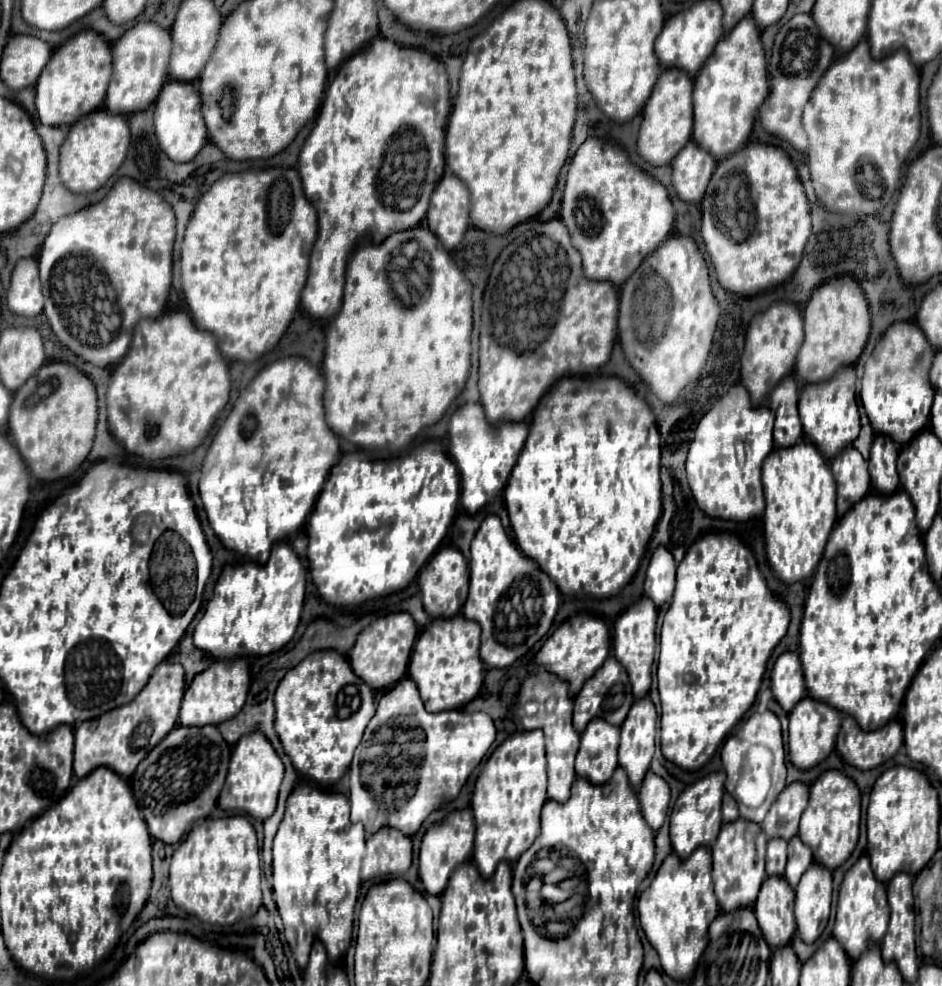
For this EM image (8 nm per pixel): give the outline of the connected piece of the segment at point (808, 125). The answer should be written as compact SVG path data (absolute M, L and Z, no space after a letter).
M862 39L848 53L834 57L834 63L826 69L826 75L818 81L810 103L804 107L802 123L810 141L808 147L808 167L812 177L812 187L818 201L836 213L878 213L894 195L900 181L900 167L906 161L910 149L920 137L920 95L918 95L920 75L918 67L912 63L906 51L896 51L894 57L886 61L876 61L870 55L870 45Z

